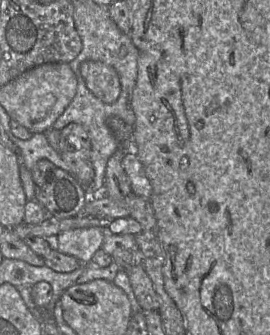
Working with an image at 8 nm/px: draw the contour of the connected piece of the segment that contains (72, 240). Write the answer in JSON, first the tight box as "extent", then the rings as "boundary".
{"extent":[53,227,104,264],"boundary":[[[99,227],[68,230],[54,238],[53,245],[61,253],[72,256],[81,264],[92,261],[95,252],[102,248],[104,232]]]}

